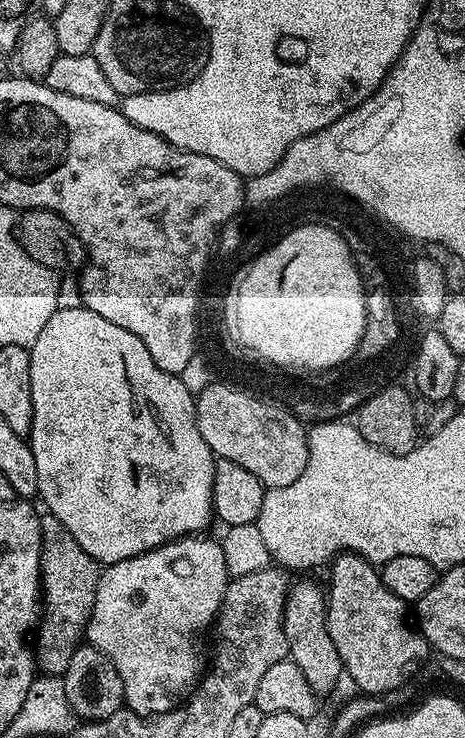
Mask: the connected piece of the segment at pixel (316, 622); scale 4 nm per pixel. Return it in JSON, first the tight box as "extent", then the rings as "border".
{"extent":[284,580,345,694],"border":[[[300,580],[289,587],[284,603],[284,633],[290,659],[298,666],[298,670],[302,670],[306,682],[310,682],[310,688],[318,694],[334,691],[345,671],[342,658],[338,650],[334,650],[334,641],[330,639],[326,592],[321,585],[319,588],[308,580]]]}

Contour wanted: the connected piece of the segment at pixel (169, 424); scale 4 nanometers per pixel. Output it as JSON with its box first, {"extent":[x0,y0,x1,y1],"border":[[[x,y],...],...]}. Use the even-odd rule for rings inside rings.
{"extent":[30,306,217,566],"border":[[[83,306],[77,308],[57,307],[56,313],[46,322],[42,334],[30,349],[30,394],[34,398],[34,422],[30,443],[34,454],[34,463],[38,466],[38,496],[44,499],[47,511],[70,534],[74,534],[74,542],[90,554],[101,566],[117,564],[135,556],[141,556],[155,548],[161,548],[171,540],[182,540],[186,536],[194,536],[205,531],[208,523],[213,523],[212,487],[214,486],[214,466],[217,457],[213,456],[210,446],[206,446],[206,438],[202,438],[202,430],[198,430],[196,421],[196,396],[186,390],[179,376],[170,374],[150,358],[150,350],[142,346],[142,338],[134,338],[130,330],[122,330],[122,326],[114,326],[114,322],[106,322],[94,310]]]}

